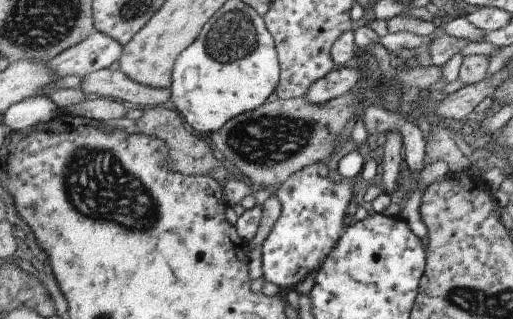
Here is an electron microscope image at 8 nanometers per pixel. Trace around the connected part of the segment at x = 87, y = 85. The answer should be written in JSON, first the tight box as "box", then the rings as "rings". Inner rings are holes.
{"box":[80,68,170,106],"rings":[[[104,68],[81,79],[80,88],[90,97],[124,100],[138,105],[161,106],[170,99],[169,88],[151,88],[136,83],[119,70]]]}

